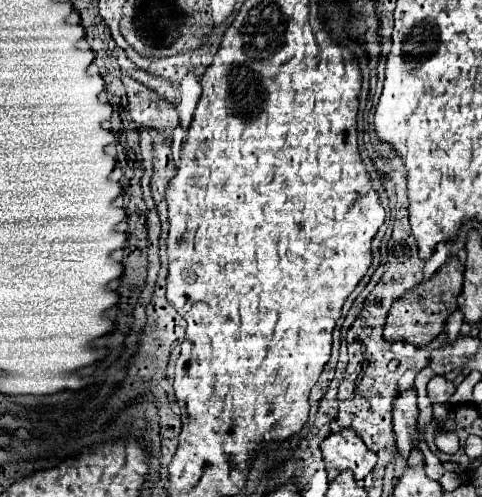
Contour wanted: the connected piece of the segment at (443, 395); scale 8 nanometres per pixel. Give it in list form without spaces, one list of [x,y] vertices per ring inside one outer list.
[[[436,375],[428,383],[428,397],[430,397],[430,401],[446,403],[452,397],[454,391],[456,391],[456,385],[452,381],[448,381],[444,375]]]

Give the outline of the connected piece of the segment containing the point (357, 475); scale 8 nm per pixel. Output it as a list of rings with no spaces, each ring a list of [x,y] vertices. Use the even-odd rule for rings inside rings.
[[[340,429],[338,433],[328,435],[320,443],[320,451],[330,481],[336,479],[344,469],[350,469],[354,479],[364,479],[376,465],[374,451],[364,445],[354,429]]]

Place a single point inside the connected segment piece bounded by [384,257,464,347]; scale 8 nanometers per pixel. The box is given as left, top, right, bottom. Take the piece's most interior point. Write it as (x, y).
(418, 318)

